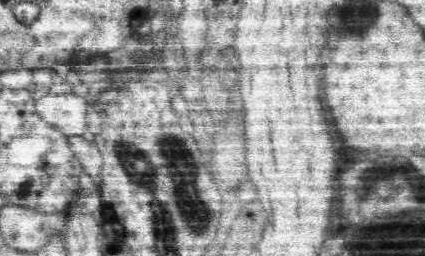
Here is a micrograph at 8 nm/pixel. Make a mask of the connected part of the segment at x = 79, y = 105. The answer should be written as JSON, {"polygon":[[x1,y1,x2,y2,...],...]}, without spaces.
{"polygon":[[39,89,37,96,43,96,36,100,39,116,49,124,59,126,61,132,65,132,67,136,79,136,87,132,87,128,93,130,96,127,96,122,87,124,87,120,93,118,87,118,89,102,83,98,80,91,57,94]]}

